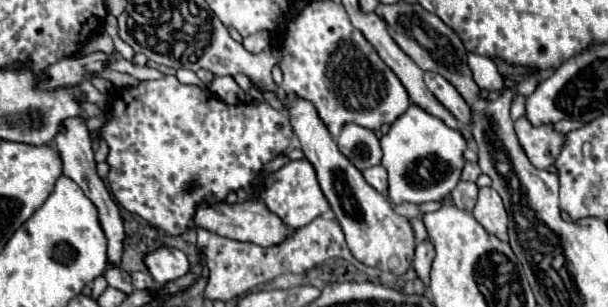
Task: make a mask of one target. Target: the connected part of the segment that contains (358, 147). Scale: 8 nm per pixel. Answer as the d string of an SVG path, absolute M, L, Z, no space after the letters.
M346 124L336 142L338 142L340 152L358 170L368 168L368 166L376 166L382 160L382 148L380 148L378 136L364 126Z

